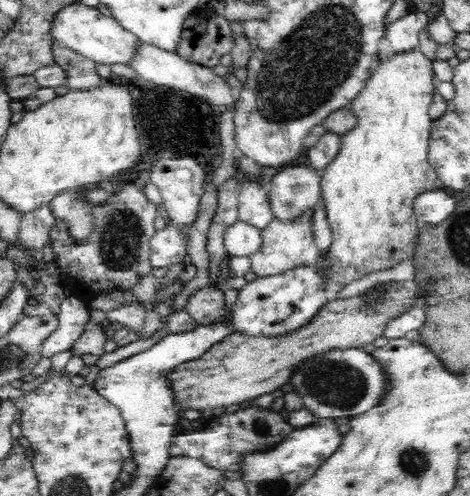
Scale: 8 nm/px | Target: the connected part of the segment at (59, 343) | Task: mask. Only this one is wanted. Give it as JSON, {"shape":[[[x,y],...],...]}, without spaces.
{"shape":[[[67,293],[60,310],[58,328],[43,340],[41,346],[41,355],[50,359],[55,354],[70,349],[90,322],[91,308],[78,297]]]}

